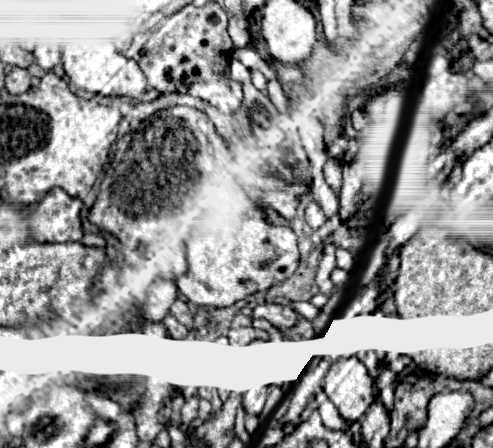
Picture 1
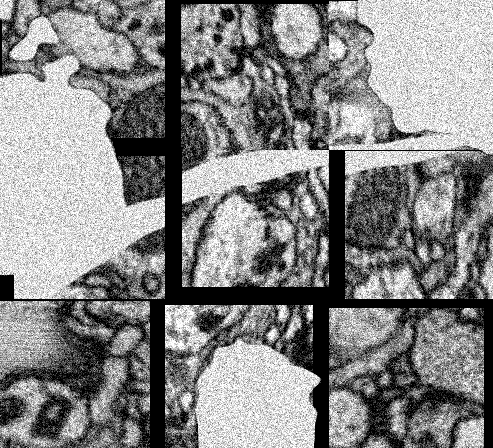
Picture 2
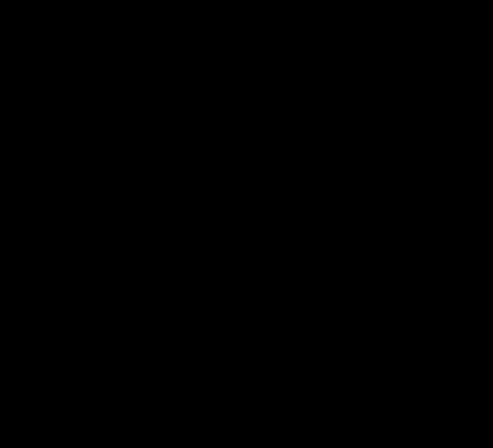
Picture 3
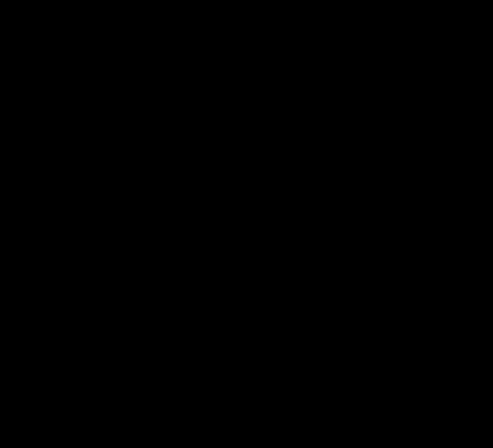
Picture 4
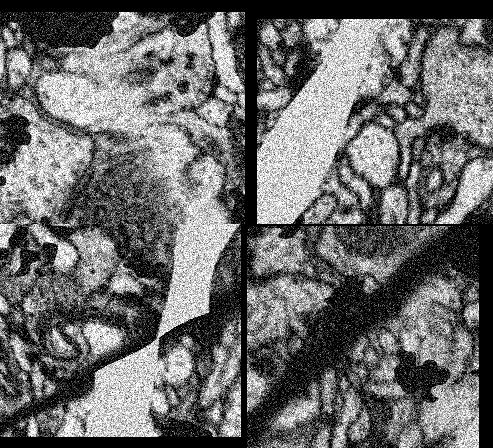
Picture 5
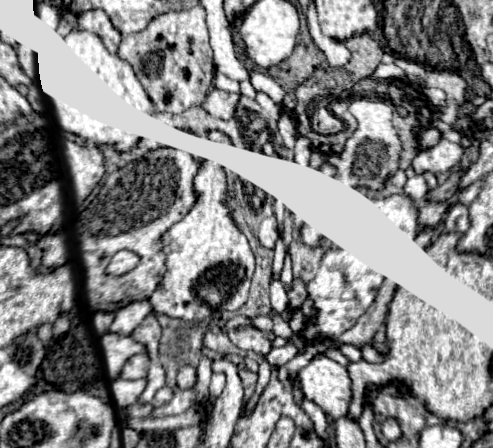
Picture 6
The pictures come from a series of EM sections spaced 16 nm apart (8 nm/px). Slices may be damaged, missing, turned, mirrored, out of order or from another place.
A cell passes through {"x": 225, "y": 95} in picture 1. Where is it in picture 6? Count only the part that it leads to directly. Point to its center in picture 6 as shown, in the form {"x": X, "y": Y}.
{"x": 221, "y": 105}

